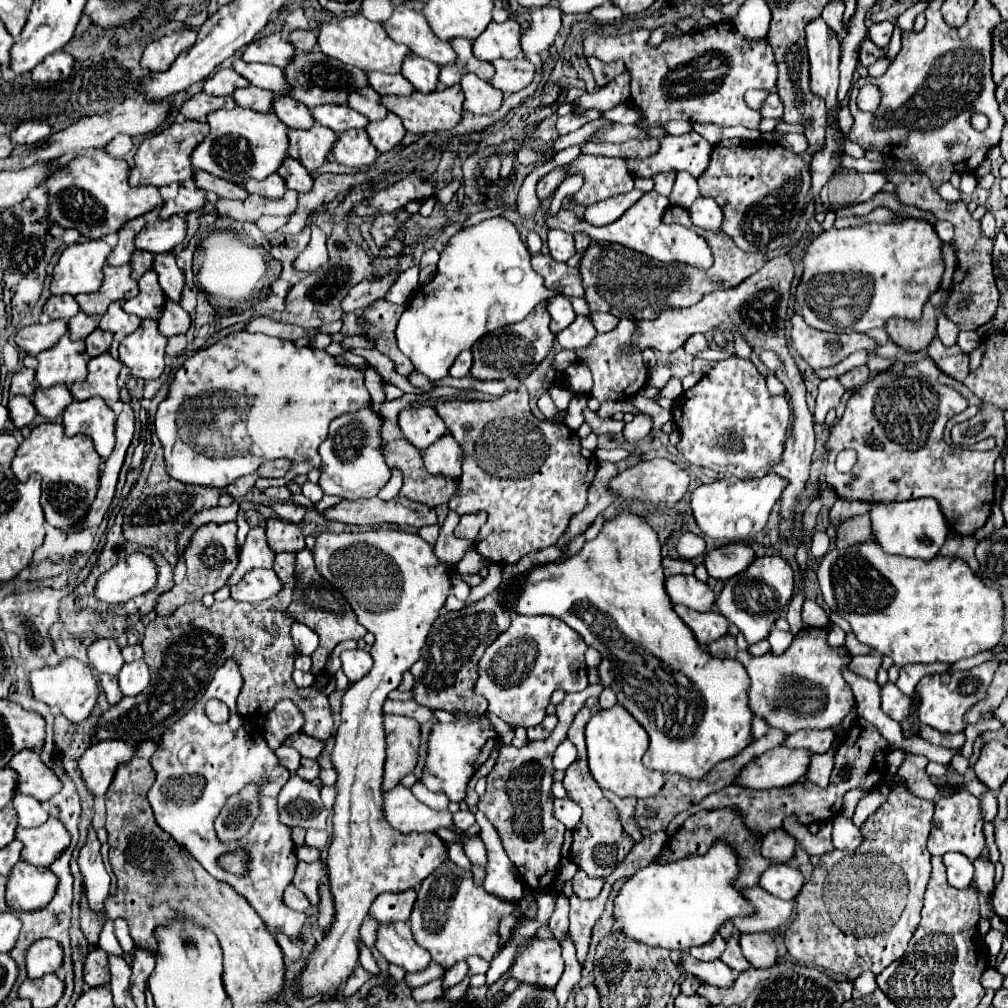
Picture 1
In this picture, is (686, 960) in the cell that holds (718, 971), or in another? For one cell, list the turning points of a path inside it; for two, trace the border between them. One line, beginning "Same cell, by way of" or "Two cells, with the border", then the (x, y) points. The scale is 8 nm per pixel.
Same cell, by way of (701, 971)

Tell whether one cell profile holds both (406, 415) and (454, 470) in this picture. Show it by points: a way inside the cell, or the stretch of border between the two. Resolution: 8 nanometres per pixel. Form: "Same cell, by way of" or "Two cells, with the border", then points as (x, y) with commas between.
Two cells, with the border (423, 453), (433, 443), (435, 443), (436, 440), (439, 440), (441, 439), (441, 437), (450, 434)

